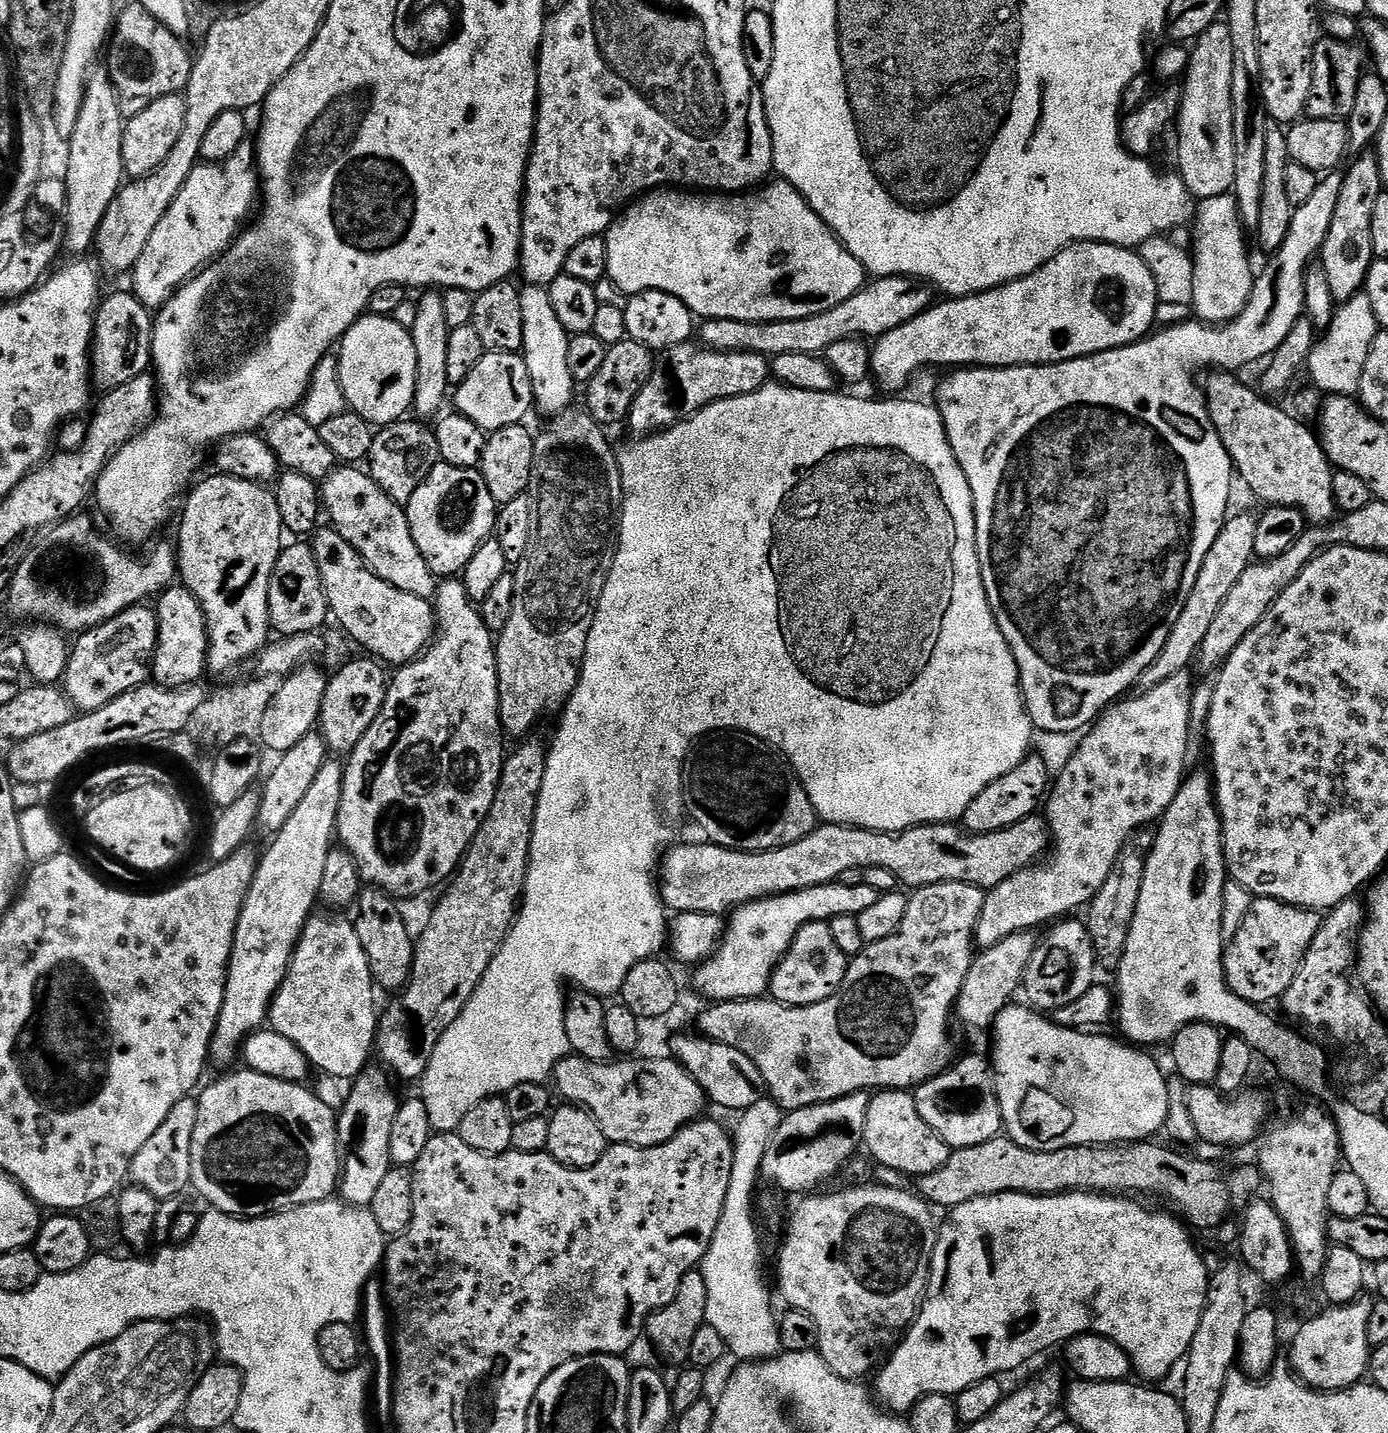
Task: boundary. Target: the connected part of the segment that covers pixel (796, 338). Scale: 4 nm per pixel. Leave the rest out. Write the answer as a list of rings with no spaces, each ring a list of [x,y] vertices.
[[[881,276],[865,283],[846,302],[826,310],[822,314],[814,314],[810,318],[797,320],[767,320],[766,322],[738,322],[730,318],[704,320],[698,328],[698,340],[703,347],[713,348],[716,352],[753,352],[769,358],[778,354],[822,354],[830,346],[843,340],[875,338],[894,330],[894,326],[902,326],[902,322],[910,322],[918,314],[922,314],[934,303],[934,292],[925,281],[915,280],[913,276]]]

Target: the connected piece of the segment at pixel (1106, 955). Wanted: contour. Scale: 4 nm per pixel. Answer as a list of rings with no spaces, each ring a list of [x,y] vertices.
[[[1151,827],[1138,829],[1122,846],[1114,870],[1110,870],[1106,882],[1102,882],[1102,890],[1088,903],[1086,923],[1096,951],[1096,963],[1101,969],[1115,970],[1122,962],[1126,938],[1130,938],[1130,922],[1134,922],[1134,910],[1138,910],[1138,894],[1142,894],[1142,878],[1146,878],[1146,862],[1155,841],[1156,834]]]

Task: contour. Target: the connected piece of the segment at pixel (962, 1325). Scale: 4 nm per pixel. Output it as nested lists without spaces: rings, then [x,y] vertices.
[[[1003,1192],[997,1196],[974,1198],[947,1213],[948,1221],[938,1228],[934,1254],[930,1262],[928,1289],[924,1291],[924,1299],[920,1302],[920,1311],[916,1319],[908,1327],[903,1340],[892,1349],[887,1360],[875,1373],[875,1395],[879,1403],[893,1414],[908,1414],[918,1401],[930,1394],[946,1394],[955,1398],[966,1386],[974,1386],[974,1382],[982,1382],[986,1378],[1003,1377],[1003,1372],[1012,1372],[1023,1366],[1027,1360],[1035,1358],[1039,1352],[1052,1348],[1055,1344],[1067,1345],[1075,1336],[1084,1336],[1093,1332],[1096,1336],[1110,1338],[1130,1358],[1135,1375],[1144,1382],[1160,1382],[1163,1376],[1172,1372],[1172,1367],[1188,1355],[1190,1342],[1194,1342],[1194,1333],[1198,1330],[1198,1322],[1202,1322],[1202,1310],[1206,1306],[1209,1273],[1204,1268],[1204,1257],[1201,1249],[1196,1249],[1192,1241],[1193,1233],[1189,1231],[1183,1220],[1171,1211],[1151,1212],[1147,1203],[1126,1196],[1110,1196],[1103,1192],[1059,1192],[1057,1196],[1031,1196],[1025,1192]]]

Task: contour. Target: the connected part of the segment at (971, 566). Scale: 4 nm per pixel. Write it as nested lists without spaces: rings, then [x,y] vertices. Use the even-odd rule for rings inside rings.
[[[769,382],[769,383],[766,383],[766,384],[764,384],[764,385],[763,385],[763,386],[761,386],[761,388],[759,388],[759,389],[758,389],[758,390],[754,390],[754,394],[742,394],[742,395],[741,395],[741,396],[739,396],[739,397],[738,397],[738,398],[726,398],[726,399],[725,399],[725,400],[719,400],[719,401],[718,401],[718,402],[714,402],[714,403],[713,403],[713,404],[711,404],[711,405],[710,405],[710,406],[706,406],[706,407],[705,407],[705,408],[702,408],[702,409],[700,409],[700,411],[699,411],[699,412],[696,412],[696,413],[694,413],[694,415],[692,415],[692,416],[690,416],[690,417],[687,417],[687,418],[685,418],[685,419],[682,419],[682,420],[680,420],[680,421],[678,421],[678,422],[677,422],[677,424],[675,424],[675,425],[674,425],[674,426],[673,426],[673,427],[672,427],[672,428],[665,428],[665,429],[663,429],[663,430],[661,430],[661,431],[659,431],[659,432],[654,432],[654,433],[651,433],[651,434],[649,434],[649,435],[647,435],[647,436],[645,436],[645,437],[643,437],[643,438],[636,438],[636,439],[633,439],[633,441],[634,441],[634,442],[633,442],[633,444],[628,444],[628,445],[626,445],[626,446],[625,446],[625,448],[624,448],[624,449],[623,449],[623,448],[622,448],[622,447],[621,447],[621,448],[620,448],[620,449],[619,449],[619,452],[618,452],[618,459],[619,459],[619,462],[620,462],[620,473],[621,473],[621,474],[622,474],[622,490],[623,490],[623,491],[624,491],[624,507],[623,507],[623,508],[621,508],[621,510],[620,510],[620,527],[619,527],[619,529],[618,529],[618,539],[617,539],[617,542],[616,542],[616,557],[615,557],[615,558],[614,558],[614,562],[613,562],[613,563],[612,563],[612,565],[611,565],[611,566],[610,566],[610,570],[609,570],[609,571],[608,571],[608,577],[607,577],[607,578],[606,578],[606,586],[605,586],[605,587],[604,587],[604,589],[603,589],[603,590],[602,590],[602,598],[601,598],[601,599],[600,599],[600,601],[599,601],[599,602],[598,602],[598,606],[597,606],[597,607],[596,607],[596,613],[595,613],[595,614],[594,614],[594,622],[593,622],[593,623],[592,623],[592,625],[591,625],[591,626],[590,626],[590,638],[586,638],[586,654],[585,654],[585,655],[584,655],[584,661],[583,661],[583,662],[582,662],[582,666],[581,666],[581,667],[580,667],[580,681],[579,681],[579,682],[578,682],[578,683],[576,683],[576,688],[575,688],[575,690],[574,690],[574,691],[573,691],[573,692],[572,692],[572,696],[571,696],[571,698],[569,698],[569,700],[567,700],[567,701],[566,701],[566,703],[565,703],[565,704],[564,704],[564,706],[563,706],[563,709],[562,709],[562,711],[561,711],[561,712],[560,712],[560,713],[559,713],[559,716],[558,716],[558,719],[560,719],[560,725],[558,725],[558,726],[557,726],[557,728],[556,728],[556,733],[554,733],[554,734],[553,734],[553,736],[552,736],[552,744],[551,744],[551,740],[550,740],[550,743],[549,743],[549,744],[548,744],[548,745],[547,745],[547,749],[548,749],[548,761],[547,761],[547,762],[546,762],[546,774],[545,774],[545,775],[544,775],[544,777],[543,777],[543,778],[542,778],[542,790],[541,790],[541,791],[540,791],[540,793],[539,793],[539,794],[538,794],[538,810],[537,810],[537,811],[536,811],[536,813],[535,813],[535,814],[534,814],[534,834],[533,834],[533,835],[532,835],[532,837],[531,837],[531,838],[530,838],[530,858],[529,858],[529,859],[528,859],[528,869],[527,869],[527,870],[526,870],[526,882],[525,882],[525,883],[524,883],[524,895],[523,895],[523,896],[521,896],[521,898],[520,898],[520,907],[519,907],[519,909],[518,909],[518,911],[517,911],[517,913],[516,913],[516,920],[515,920],[515,922],[514,922],[514,923],[512,923],[512,928],[511,928],[511,930],[509,930],[509,932],[508,932],[508,933],[507,933],[507,934],[506,934],[506,938],[505,938],[505,939],[504,939],[504,941],[503,941],[503,942],[502,942],[502,946],[501,946],[501,947],[500,947],[500,949],[499,949],[499,950],[498,950],[498,954],[494,954],[494,958],[493,958],[493,959],[492,959],[492,961],[491,961],[491,962],[490,962],[490,966],[486,966],[486,974],[482,974],[482,982],[478,982],[478,986],[477,986],[477,987],[476,987],[476,989],[475,989],[475,990],[474,990],[474,994],[470,994],[470,1002],[466,1002],[466,1006],[465,1006],[465,1007],[464,1007],[464,1009],[463,1009],[463,1010],[462,1010],[462,1014],[458,1014],[458,1018],[454,1018],[454,1022],[450,1022],[450,1030],[446,1030],[446,1034],[442,1034],[442,1038],[438,1038],[438,1046],[434,1046],[434,1054],[430,1054],[430,1066],[426,1066],[426,1070],[425,1070],[425,1071],[424,1071],[424,1075],[423,1075],[423,1077],[422,1077],[422,1079],[421,1079],[421,1080],[420,1080],[420,1081],[419,1081],[419,1084],[418,1084],[418,1087],[420,1087],[420,1089],[418,1089],[418,1092],[419,1092],[419,1095],[420,1095],[420,1096],[421,1096],[421,1097],[422,1097],[422,1098],[423,1098],[423,1099],[424,1099],[424,1101],[425,1101],[425,1102],[426,1102],[426,1114],[430,1114],[430,1126],[431,1126],[431,1127],[432,1127],[432,1131],[433,1131],[433,1133],[436,1133],[436,1134],[439,1134],[439,1133],[441,1133],[441,1132],[456,1132],[456,1131],[457,1131],[457,1129],[459,1129],[459,1126],[460,1126],[460,1123],[461,1123],[461,1122],[462,1122],[462,1118],[466,1118],[466,1114],[470,1114],[470,1110],[474,1110],[474,1106],[478,1106],[478,1102],[482,1102],[482,1101],[483,1101],[483,1100],[488,1100],[488,1099],[490,1099],[490,1098],[491,1098],[491,1097],[492,1097],[492,1096],[498,1096],[498,1097],[501,1097],[501,1098],[503,1098],[503,1097],[505,1097],[505,1096],[507,1096],[507,1095],[508,1095],[508,1092],[509,1092],[509,1091],[510,1091],[510,1090],[514,1090],[514,1086],[522,1086],[522,1082],[534,1082],[534,1083],[535,1083],[535,1084],[542,1084],[542,1083],[545,1083],[545,1081],[547,1081],[547,1080],[548,1080],[548,1079],[549,1079],[549,1077],[551,1077],[551,1074],[552,1074],[552,1071],[554,1071],[554,1069],[556,1069],[556,1067],[557,1067],[557,1066],[558,1066],[558,1062],[559,1062],[559,1061],[560,1061],[560,1060],[563,1060],[563,1059],[564,1059],[564,1057],[565,1057],[565,1056],[567,1056],[567,1055],[569,1055],[569,1052],[570,1052],[570,1049],[569,1049],[569,1046],[568,1046],[568,1039],[567,1039],[567,1038],[566,1038],[566,1018],[565,1018],[565,1017],[564,1017],[564,1006],[565,1006],[565,1003],[566,1003],[566,991],[565,991],[565,992],[564,992],[564,983],[568,983],[568,984],[576,984],[576,985],[572,985],[572,986],[575,986],[575,987],[576,987],[576,988],[577,988],[577,989],[580,989],[580,990],[583,990],[583,991],[586,991],[586,992],[593,992],[593,993],[594,993],[594,995],[596,995],[596,996],[598,996],[598,997],[601,997],[601,998],[612,998],[612,997],[615,997],[615,996],[616,996],[616,995],[617,995],[617,993],[619,993],[619,990],[620,990],[620,987],[621,987],[621,986],[622,986],[622,982],[626,982],[626,974],[630,974],[630,970],[634,970],[634,966],[638,966],[638,962],[642,962],[642,961],[643,961],[643,960],[651,960],[651,959],[653,959],[653,958],[656,958],[656,957],[659,957],[659,956],[660,956],[660,955],[661,955],[661,953],[660,953],[660,951],[662,951],[662,950],[663,950],[663,948],[664,948],[664,951],[665,951],[665,948],[666,948],[666,945],[667,945],[667,944],[668,944],[668,934],[669,934],[669,931],[670,931],[670,916],[669,916],[669,913],[668,913],[668,912],[667,912],[667,911],[666,911],[666,909],[665,909],[665,907],[664,907],[664,902],[663,902],[663,900],[661,900],[661,899],[660,899],[660,890],[659,890],[659,887],[658,887],[658,865],[659,865],[659,863],[660,863],[660,861],[661,861],[661,859],[662,859],[662,849],[663,849],[663,848],[664,848],[664,847],[665,847],[665,846],[668,846],[668,845],[671,845],[671,844],[672,844],[672,843],[673,843],[673,840],[674,840],[674,837],[672,837],[672,828],[671,828],[671,826],[670,826],[670,825],[668,825],[668,820],[667,820],[667,818],[666,818],[666,817],[664,817],[664,812],[663,812],[663,810],[662,810],[662,809],[660,809],[660,799],[662,799],[662,798],[663,798],[663,796],[664,796],[664,787],[666,787],[666,786],[667,786],[667,784],[668,784],[668,780],[672,780],[672,779],[674,779],[674,778],[675,778],[675,776],[676,776],[676,775],[678,775],[678,774],[679,774],[679,772],[680,772],[680,775],[681,775],[681,772],[682,772],[682,765],[683,765],[683,764],[684,764],[684,763],[685,763],[685,761],[687,761],[687,759],[688,759],[688,753],[689,753],[689,752],[691,752],[691,750],[692,750],[692,745],[693,745],[693,744],[695,744],[695,743],[696,743],[696,741],[697,741],[697,740],[699,740],[699,739],[700,739],[700,737],[701,737],[701,736],[706,736],[706,735],[708,735],[708,733],[710,733],[710,732],[723,732],[723,731],[725,731],[725,730],[735,730],[735,731],[737,731],[737,732],[749,732],[749,733],[750,733],[750,734],[754,734],[754,735],[755,735],[755,736],[757,736],[757,737],[758,737],[758,738],[762,738],[762,739],[763,739],[763,740],[765,740],[765,742],[766,742],[766,743],[768,743],[768,744],[771,744],[771,745],[772,745],[772,747],[773,747],[773,748],[775,748],[775,749],[776,749],[776,751],[777,751],[777,752],[779,752],[779,753],[781,753],[781,754],[782,754],[782,755],[783,755],[783,757],[784,757],[784,759],[785,759],[785,760],[787,760],[787,761],[788,761],[788,763],[789,763],[789,764],[791,764],[791,765],[792,765],[792,770],[793,770],[793,772],[795,772],[795,774],[796,774],[796,778],[797,778],[797,780],[799,780],[799,782],[800,782],[800,784],[801,784],[801,786],[802,786],[802,787],[803,787],[803,788],[804,788],[804,789],[805,789],[805,790],[806,790],[806,794],[807,794],[807,795],[808,795],[808,797],[809,797],[809,798],[810,798],[810,802],[811,802],[811,803],[812,803],[812,805],[813,805],[813,806],[814,806],[814,810],[815,810],[815,811],[816,811],[816,814],[817,814],[817,817],[819,817],[819,819],[820,819],[820,820],[821,820],[821,821],[823,821],[823,823],[826,823],[826,824],[849,824],[849,826],[851,826],[851,827],[852,827],[852,828],[865,828],[865,829],[866,829],[866,830],[874,830],[874,831],[875,831],[875,832],[904,832],[904,831],[906,831],[906,830],[907,830],[907,828],[915,828],[915,827],[916,827],[916,825],[918,825],[918,824],[946,824],[946,823],[949,823],[949,822],[956,822],[956,821],[959,821],[959,820],[960,820],[960,819],[961,819],[961,817],[963,817],[963,814],[964,814],[964,811],[965,811],[965,810],[966,810],[966,806],[970,806],[970,802],[974,802],[974,798],[978,798],[978,794],[982,794],[982,790],[986,790],[986,786],[990,786],[990,782],[998,782],[998,778],[1002,778],[1002,777],[1003,777],[1003,776],[1005,776],[1005,775],[1006,775],[1006,774],[1010,774],[1010,770],[1014,770],[1014,766],[1018,766],[1018,765],[1019,765],[1019,764],[1021,764],[1021,762],[1023,762],[1023,760],[1024,760],[1024,757],[1025,757],[1025,756],[1027,756],[1027,755],[1029,755],[1029,752],[1030,752],[1030,749],[1031,749],[1031,748],[1028,748],[1028,747],[1030,747],[1030,746],[1031,746],[1031,744],[1032,744],[1032,735],[1034,735],[1034,729],[1033,729],[1033,727],[1032,727],[1032,719],[1030,719],[1030,718],[1029,718],[1029,717],[1028,717],[1028,711],[1027,711],[1027,710],[1026,710],[1026,709],[1024,709],[1024,696],[1023,696],[1023,695],[1022,695],[1022,694],[1021,694],[1021,693],[1020,693],[1020,671],[1019,671],[1019,670],[1018,670],[1018,666],[1017,666],[1017,665],[1016,665],[1016,659],[1015,659],[1015,658],[1014,658],[1014,654],[1013,654],[1013,653],[1012,653],[1012,651],[1011,651],[1011,650],[1010,650],[1010,646],[1009,646],[1009,645],[1008,645],[1008,643],[1007,643],[1007,642],[1006,642],[1006,638],[1005,638],[1005,637],[1004,637],[1004,635],[1003,635],[1003,634],[1002,634],[1002,630],[1001,630],[1001,629],[1000,629],[1000,627],[999,627],[999,626],[998,626],[998,622],[997,622],[997,621],[996,621],[996,619],[995,619],[995,618],[994,618],[994,614],[993,614],[993,613],[992,613],[992,607],[991,607],[991,606],[990,606],[990,602],[989,602],[989,601],[988,601],[988,599],[987,599],[987,598],[986,598],[986,586],[985,586],[985,585],[984,585],[984,583],[983,583],[983,582],[982,582],[982,570],[981,570],[981,569],[980,569],[980,563],[979,563],[979,562],[978,562],[978,550],[977,550],[977,549],[976,549],[976,511],[975,511],[975,510],[974,510],[974,502],[973,502],[973,501],[972,501],[972,491],[971,491],[971,490],[970,490],[970,482],[966,482],[966,474],[965,474],[965,473],[964,473],[964,471],[963,471],[963,470],[962,470],[962,466],[961,466],[961,465],[960,465],[960,463],[959,463],[959,462],[958,462],[958,458],[957,458],[957,457],[956,457],[956,455],[955,455],[955,454],[954,454],[954,450],[953,450],[953,449],[952,449],[952,447],[951,447],[951,446],[950,446],[950,438],[949,438],[949,437],[948,437],[948,435],[947,435],[947,434],[946,434],[946,426],[945,426],[945,425],[944,425],[944,420],[943,420],[943,419],[942,419],[942,417],[940,417],[940,409],[939,409],[939,408],[937,408],[937,407],[935,407],[935,406],[933,406],[933,405],[932,405],[932,404],[931,404],[931,403],[928,403],[928,404],[929,404],[929,405],[928,405],[928,404],[919,404],[919,402],[918,402],[918,401],[916,401],[916,400],[900,400],[900,399],[904,399],[904,398],[880,398],[880,399],[884,399],[884,400],[859,400],[859,398],[858,398],[858,397],[856,397],[856,396],[840,396],[840,395],[841,395],[841,393],[840,393],[840,392],[839,392],[839,391],[834,391],[834,392],[811,392],[811,391],[810,391],[810,390],[794,390],[794,389],[793,389],[793,388],[788,388],[788,387],[786,387],[786,386],[785,386],[785,385],[784,385],[784,384],[777,384],[777,383],[775,383],[775,382]]]

